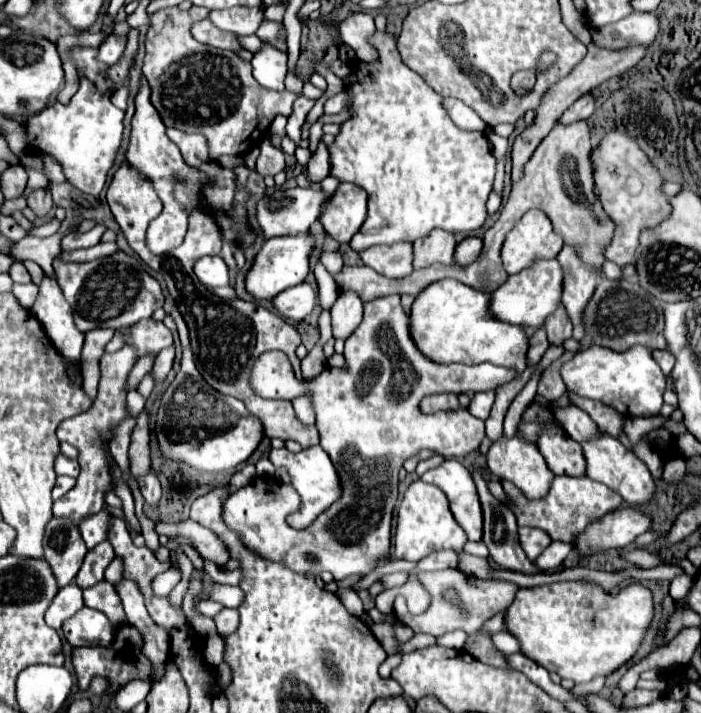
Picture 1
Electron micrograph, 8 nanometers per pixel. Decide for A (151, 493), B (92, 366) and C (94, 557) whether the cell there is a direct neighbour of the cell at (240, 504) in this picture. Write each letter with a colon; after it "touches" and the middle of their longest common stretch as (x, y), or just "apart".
A: apart
B: apart
C: apart

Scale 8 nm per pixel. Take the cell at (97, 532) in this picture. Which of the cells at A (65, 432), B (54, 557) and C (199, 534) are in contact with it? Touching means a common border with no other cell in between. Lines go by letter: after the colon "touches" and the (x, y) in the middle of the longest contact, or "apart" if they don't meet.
A: touches (89, 515)
B: touches (82, 537)
C: apart

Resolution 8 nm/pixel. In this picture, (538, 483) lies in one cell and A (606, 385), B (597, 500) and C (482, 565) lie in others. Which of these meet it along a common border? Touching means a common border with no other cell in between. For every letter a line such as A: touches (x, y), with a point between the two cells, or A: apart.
A: apart
B: touches (524, 494)
C: apart

